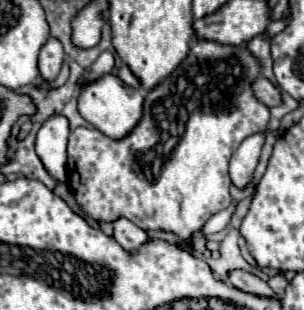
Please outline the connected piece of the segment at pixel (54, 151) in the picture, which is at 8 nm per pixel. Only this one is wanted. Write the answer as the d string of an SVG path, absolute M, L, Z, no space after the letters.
M56 113L42 123L36 137L36 153L50 175L58 181L67 181L67 144L70 127L68 119Z

